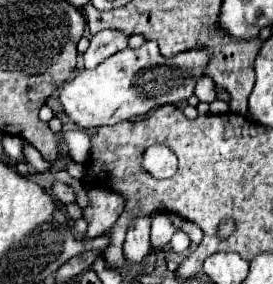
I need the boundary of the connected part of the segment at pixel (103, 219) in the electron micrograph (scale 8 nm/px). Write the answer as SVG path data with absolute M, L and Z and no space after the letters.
M92 188L88 198L90 202L86 208L82 208L82 216L88 222L90 238L96 238L102 236L118 220L124 210L124 202L120 194L106 188Z

